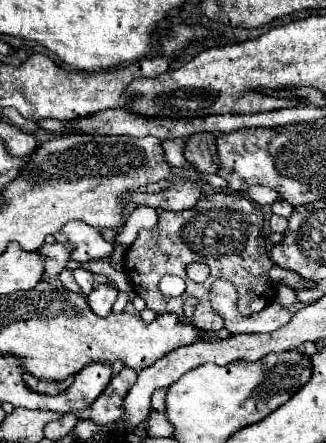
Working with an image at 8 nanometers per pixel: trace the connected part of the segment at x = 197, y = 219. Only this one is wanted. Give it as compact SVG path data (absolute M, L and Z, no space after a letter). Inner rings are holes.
M217 192L217 194L207 194L199 198L199 202L189 210L181 210L181 212L157 210L157 216L159 216L157 226L151 230L141 230L137 240L129 246L125 254L125 274L133 284L133 290L145 300L147 308L151 308L157 314L175 312L179 314L181 322L189 322L203 332L223 330L225 326L223 318L211 308L207 300L209 286L213 278L219 278L219 276L225 276L235 282L239 290L239 312L243 316L261 312L267 304L273 302L275 288L267 280L267 274L273 268L273 262L265 252L265 238L261 234L263 226L253 224L263 218L263 212L257 204L253 204L241 194ZM191 262L203 262L211 268L211 274L205 282L197 284L187 278L187 272L183 268ZM165 274L177 274L185 278L187 290L181 298L163 298L159 290L159 280ZM187 296L199 298L195 314L189 320L183 316L183 300Z

